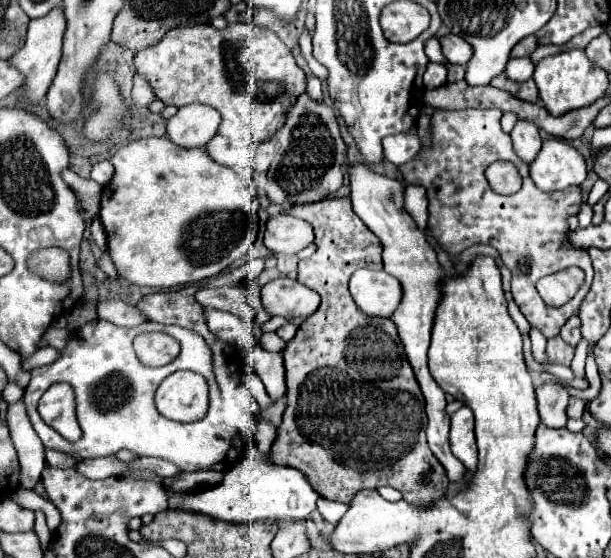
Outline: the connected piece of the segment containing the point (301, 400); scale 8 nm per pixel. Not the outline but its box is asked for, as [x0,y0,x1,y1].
[270,197,448,507]

